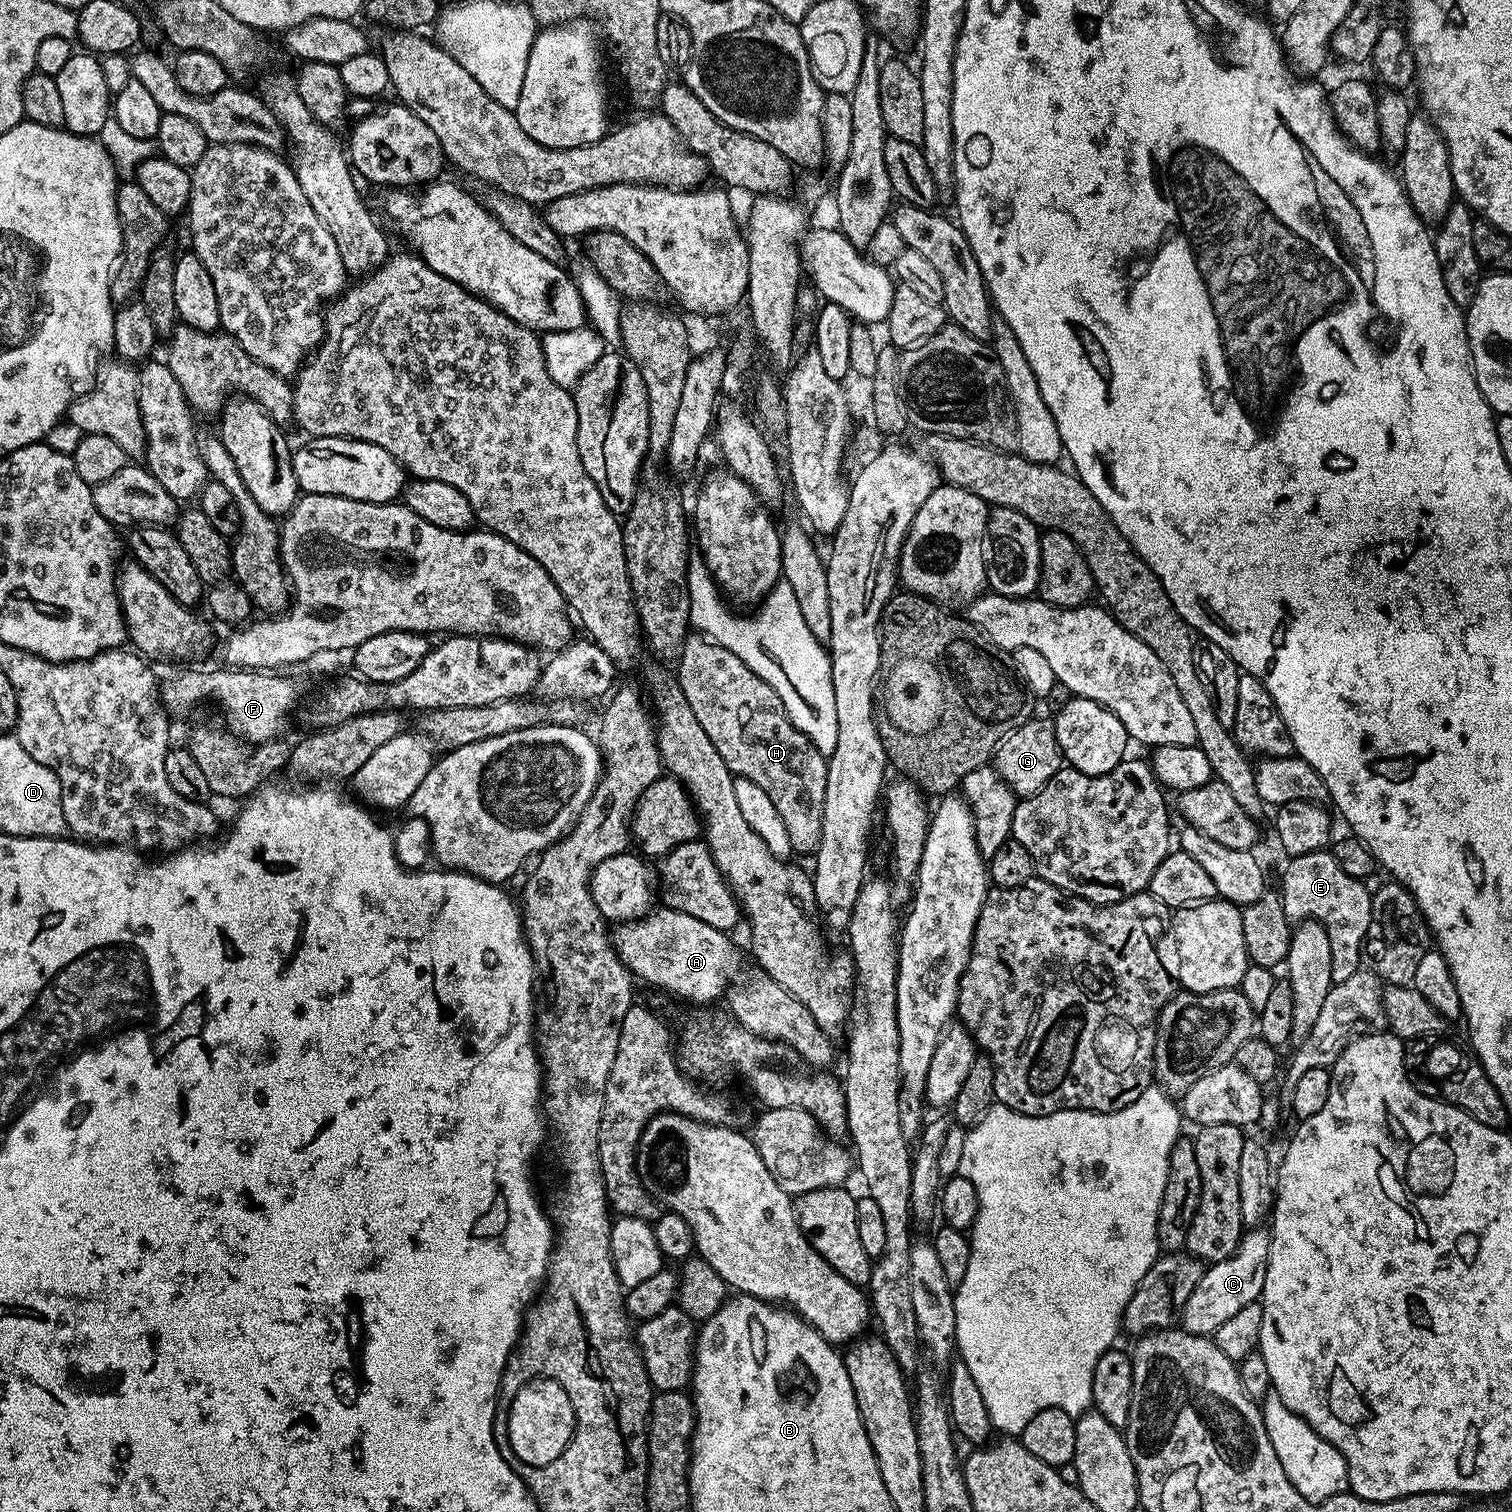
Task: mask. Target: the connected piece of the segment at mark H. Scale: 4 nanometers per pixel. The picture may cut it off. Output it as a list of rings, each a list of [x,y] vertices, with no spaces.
[[[692,634],[684,641],[678,657],[682,694],[686,694],[698,726],[706,730],[706,738],[714,742],[714,750],[722,754],[722,762],[726,762],[733,777],[750,778],[750,782],[766,790],[782,822],[786,822],[793,853],[811,857],[822,834],[827,759],[802,730],[792,725],[778,694],[738,654],[713,640]]]

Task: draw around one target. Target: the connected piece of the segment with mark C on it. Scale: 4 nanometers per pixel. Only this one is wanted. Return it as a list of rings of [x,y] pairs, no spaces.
[[[1267,1227],[1250,1228],[1241,1236],[1234,1254],[1217,1264],[1208,1264],[1205,1267],[1202,1278],[1198,1286],[1194,1286],[1190,1298],[1186,1298],[1184,1311],[1180,1313],[1178,1320],[1184,1331],[1194,1334],[1195,1336],[1211,1337],[1218,1330],[1218,1326],[1223,1326],[1233,1314],[1238,1314],[1238,1310],[1244,1309],[1245,1306],[1257,1303],[1259,1301],[1264,1283],[1266,1282],[1266,1266],[1272,1253],[1272,1238]]]

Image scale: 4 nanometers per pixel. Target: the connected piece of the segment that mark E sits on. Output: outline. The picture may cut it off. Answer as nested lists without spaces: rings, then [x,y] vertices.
[[[1330,850],[1293,856],[1287,863],[1284,873],[1280,876],[1278,891],[1288,921],[1317,920],[1326,930],[1326,934],[1330,938],[1333,977],[1346,977],[1361,971],[1364,940],[1368,936],[1372,921],[1373,893],[1366,890],[1362,880],[1350,878],[1350,874],[1346,874],[1346,870],[1342,870],[1342,866],[1338,866],[1338,858],[1334,858],[1334,854]]]

